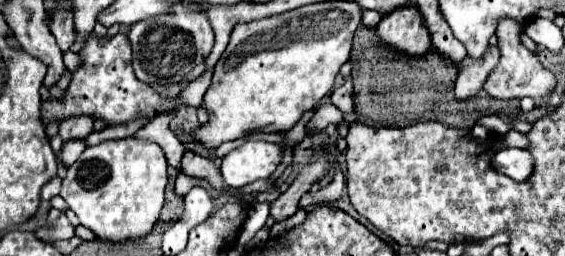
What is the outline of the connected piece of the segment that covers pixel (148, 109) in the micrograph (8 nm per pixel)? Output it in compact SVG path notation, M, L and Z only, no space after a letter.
M94 34L88 38L84 50L80 52L82 66L72 74L72 82L66 90L64 102L52 100L42 104L42 116L44 122L52 120L64 120L72 114L94 114L94 118L102 118L108 124L122 124L136 120L140 116L154 118L158 112L168 108L168 102L164 102L154 88L140 82L134 76L132 70L132 54L130 54L130 42L126 34L116 34L114 38L96 38Z

